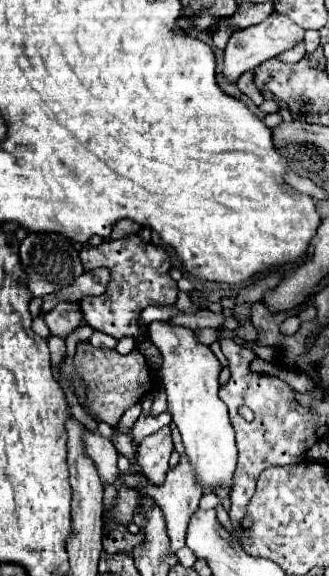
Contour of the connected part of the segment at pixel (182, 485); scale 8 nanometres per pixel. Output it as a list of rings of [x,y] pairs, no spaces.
[[[171,424],[171,436],[173,442],[175,442],[175,450],[181,454],[181,462],[171,468],[167,472],[167,478],[165,478],[165,484],[163,486],[153,486],[153,484],[143,484],[143,490],[145,494],[149,494],[157,506],[161,508],[163,512],[163,518],[165,518],[165,526],[167,526],[167,536],[169,536],[169,552],[175,554],[179,548],[185,546],[185,536],[187,536],[187,526],[189,526],[189,520],[191,516],[197,512],[199,508],[199,498],[201,498],[201,488],[197,486],[195,482],[195,476],[193,476],[193,468],[189,466],[189,462],[185,460],[183,456],[183,444],[181,444],[181,436],[179,431],[173,424]]]

